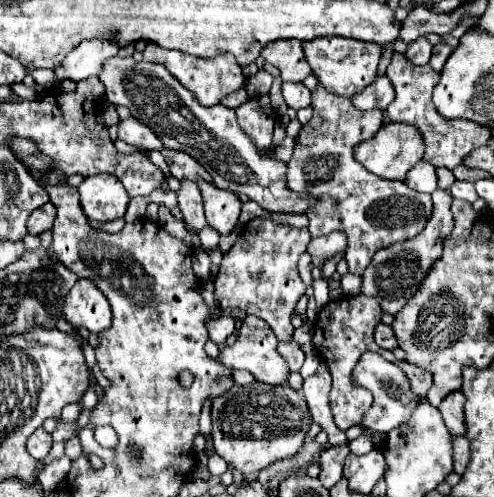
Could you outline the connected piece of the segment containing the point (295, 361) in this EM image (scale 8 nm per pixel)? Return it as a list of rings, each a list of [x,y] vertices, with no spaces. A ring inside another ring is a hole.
[[[288,338],[288,340],[280,342],[278,344],[278,350],[280,350],[282,358],[286,358],[286,362],[288,362],[288,366],[290,366],[292,372],[298,372],[302,368],[306,354],[304,354],[302,346],[294,338]]]

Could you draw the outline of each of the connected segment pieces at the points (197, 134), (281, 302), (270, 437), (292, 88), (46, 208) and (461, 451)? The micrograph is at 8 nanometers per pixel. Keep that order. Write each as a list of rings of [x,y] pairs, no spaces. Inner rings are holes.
[[[110,58],[100,72],[106,88],[106,98],[112,104],[126,106],[134,118],[152,128],[162,144],[170,150],[180,150],[196,158],[210,172],[216,186],[246,194],[268,212],[306,214],[316,206],[316,198],[308,192],[294,192],[286,182],[286,164],[276,158],[266,158],[252,138],[238,126],[236,112],[228,106],[202,106],[198,98],[184,88],[162,64],[134,62],[132,58]]]
[[[252,218],[246,226],[242,236],[238,238],[238,242],[234,244],[234,248],[224,254],[222,258],[222,264],[220,264],[220,274],[218,274],[218,280],[216,280],[216,306],[220,310],[226,310],[226,308],[244,308],[248,314],[252,316],[258,316],[262,320],[266,320],[270,324],[270,328],[274,330],[276,338],[282,340],[282,338],[288,338],[292,336],[294,332],[294,326],[290,324],[290,316],[292,316],[292,310],[296,306],[296,302],[304,296],[304,282],[298,274],[298,258],[300,254],[306,252],[312,236],[306,228],[294,228],[294,226],[288,226],[288,224],[276,224],[272,222],[270,218]]]
[[[254,382],[250,386],[232,386],[224,396],[214,398],[212,404],[212,436],[214,450],[226,460],[228,468],[254,480],[256,472],[280,458],[290,458],[302,446],[312,416],[300,392],[284,386],[264,386]]]
[[[284,82],[282,84],[282,94],[284,94],[284,100],[286,100],[286,104],[290,106],[290,108],[294,108],[294,110],[300,110],[300,108],[306,108],[306,106],[310,106],[310,90],[302,84],[302,82]]]
[[[52,202],[44,204],[40,210],[34,210],[26,222],[26,228],[28,228],[28,234],[34,234],[38,236],[40,232],[44,230],[50,230],[52,224],[54,224],[54,218],[56,218],[56,208],[52,206]]]
[[[454,438],[454,470],[456,474],[464,474],[464,468],[470,460],[470,442],[466,438]]]

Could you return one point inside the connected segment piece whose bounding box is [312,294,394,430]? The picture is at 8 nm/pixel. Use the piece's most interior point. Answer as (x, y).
(344, 330)

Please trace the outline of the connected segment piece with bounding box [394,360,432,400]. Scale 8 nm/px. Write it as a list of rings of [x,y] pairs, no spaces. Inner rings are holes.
[[[396,360],[394,363],[398,368],[402,368],[402,372],[406,374],[406,378],[410,382],[410,390],[416,394],[416,398],[424,400],[430,386],[432,386],[432,376],[428,372],[416,368],[416,366],[410,366],[406,361]]]

